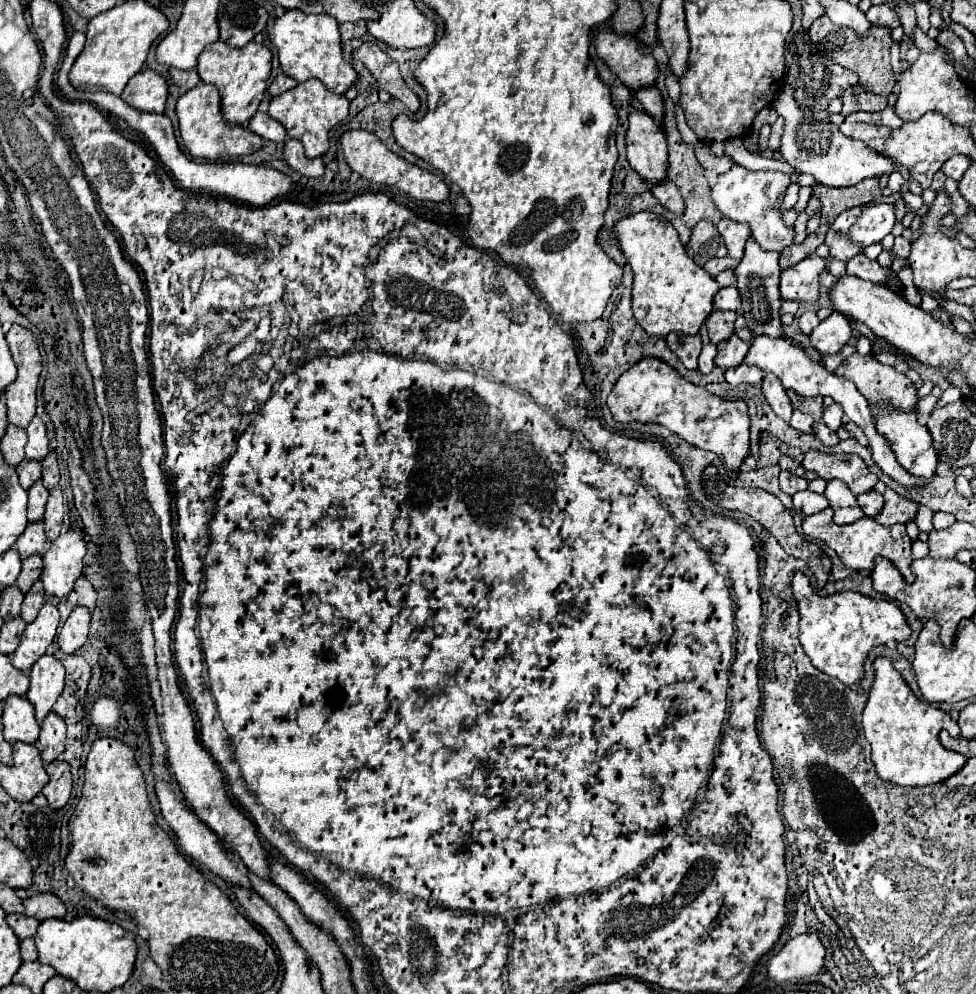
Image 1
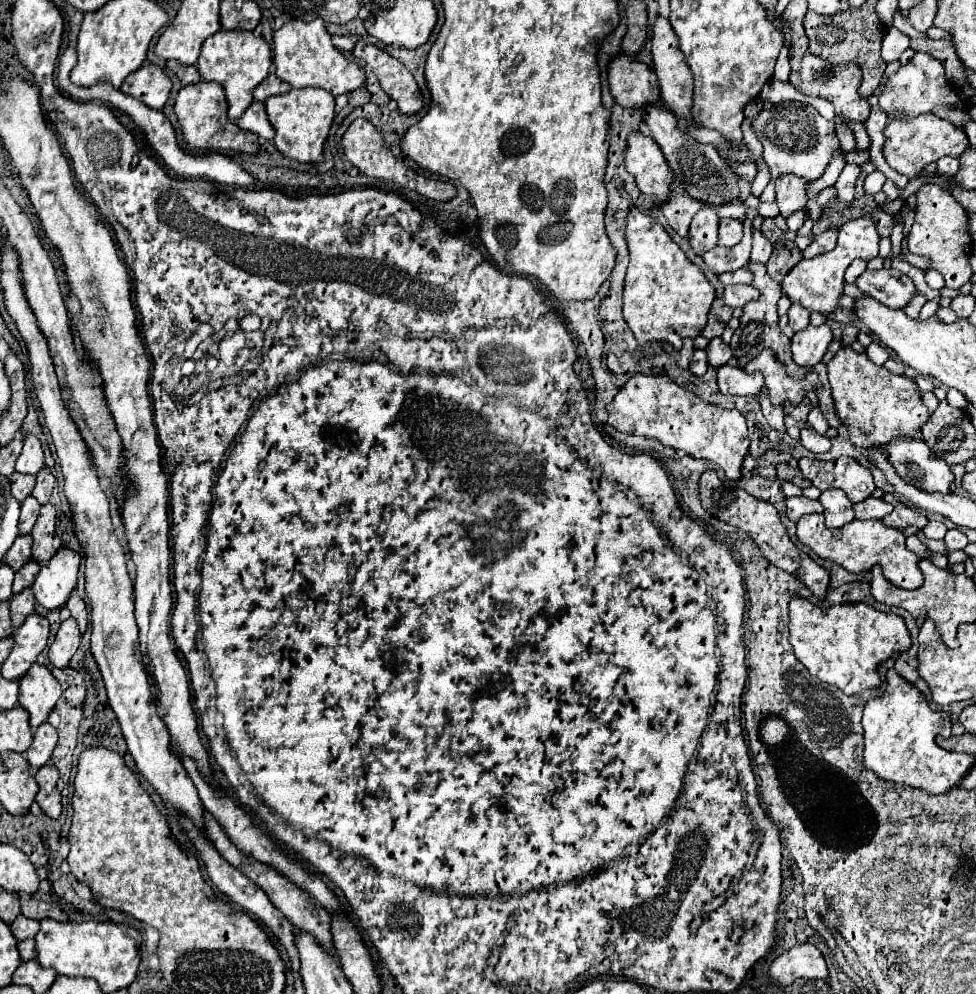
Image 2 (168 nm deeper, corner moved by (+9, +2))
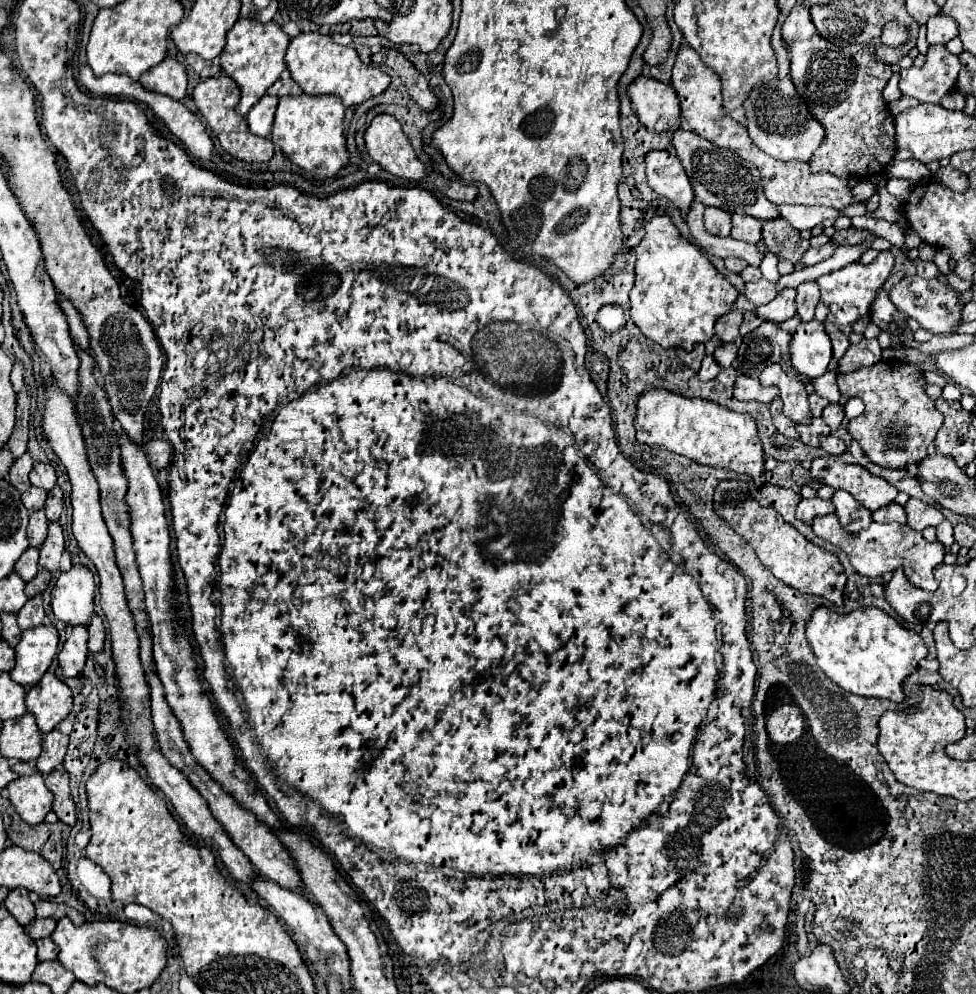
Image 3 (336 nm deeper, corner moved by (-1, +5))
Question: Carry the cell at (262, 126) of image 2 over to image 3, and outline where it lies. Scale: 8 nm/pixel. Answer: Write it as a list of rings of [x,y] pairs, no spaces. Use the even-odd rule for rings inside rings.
[[[264,95],[246,115],[250,131],[258,137],[270,137],[272,131],[272,121],[274,121],[274,111],[278,105],[278,97]]]

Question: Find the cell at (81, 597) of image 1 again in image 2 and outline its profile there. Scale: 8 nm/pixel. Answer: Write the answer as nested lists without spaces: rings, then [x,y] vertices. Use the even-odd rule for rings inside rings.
[[[74,592],[74,594],[70,596],[66,608],[70,610],[70,616],[76,618],[78,626],[80,626],[80,630],[82,630],[82,634],[84,634],[84,630],[86,630],[86,622],[88,622],[88,612],[86,612],[86,604],[84,604],[84,600]]]

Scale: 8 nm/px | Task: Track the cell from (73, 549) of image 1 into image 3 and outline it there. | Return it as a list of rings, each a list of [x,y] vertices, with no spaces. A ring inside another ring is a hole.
[[[74,565],[70,571],[60,573],[52,591],[52,613],[66,625],[88,625],[94,615],[94,575]]]

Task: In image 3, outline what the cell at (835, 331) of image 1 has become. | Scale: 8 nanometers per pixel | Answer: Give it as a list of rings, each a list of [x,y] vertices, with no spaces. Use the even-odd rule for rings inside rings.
[[[814,321],[800,323],[790,339],[790,363],[796,373],[806,377],[822,377],[832,359],[832,343],[824,325]]]

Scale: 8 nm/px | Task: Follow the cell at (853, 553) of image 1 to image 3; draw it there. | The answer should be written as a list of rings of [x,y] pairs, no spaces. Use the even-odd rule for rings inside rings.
[[[832,513],[832,515],[824,515],[824,517],[816,517],[812,521],[812,531],[818,537],[822,537],[822,539],[830,541],[832,545],[840,547],[842,551],[846,551],[854,569],[864,577],[882,577],[884,573],[892,573],[898,567],[902,567],[912,585],[922,587],[926,591],[934,591],[938,587],[936,579],[932,577],[932,569],[942,563],[944,545],[940,541],[928,543],[922,537],[922,533],[910,529],[908,525],[872,523],[868,529],[864,529],[860,533],[846,533],[842,529],[842,525],[838,523],[838,517]]]

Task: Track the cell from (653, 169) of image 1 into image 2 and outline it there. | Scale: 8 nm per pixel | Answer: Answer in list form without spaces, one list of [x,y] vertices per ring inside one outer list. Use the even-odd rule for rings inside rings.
[[[642,132],[628,134],[624,162],[626,170],[636,178],[636,184],[644,194],[656,196],[658,202],[668,198],[672,172],[664,154],[660,152],[660,146],[650,136]]]

